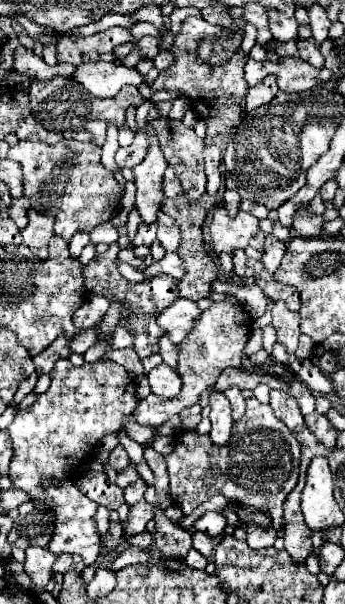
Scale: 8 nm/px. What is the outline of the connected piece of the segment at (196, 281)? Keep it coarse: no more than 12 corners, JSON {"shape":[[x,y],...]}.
{"shape":[[204,193],[164,199],[176,219],[186,273],[178,297],[198,301],[210,293],[218,267],[202,247],[202,223],[216,205]]}

